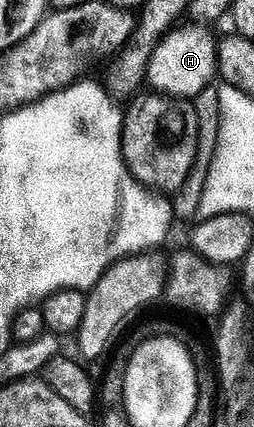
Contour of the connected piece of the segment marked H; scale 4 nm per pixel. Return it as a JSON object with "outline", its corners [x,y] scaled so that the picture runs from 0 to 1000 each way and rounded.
{"outline":[[[693,63],[610,103],[579,145],[575,194],[598,197],[614,218],[693,230],[776,227],[839,197],[854,178],[854,94],[831,87],[811,63]]]}

